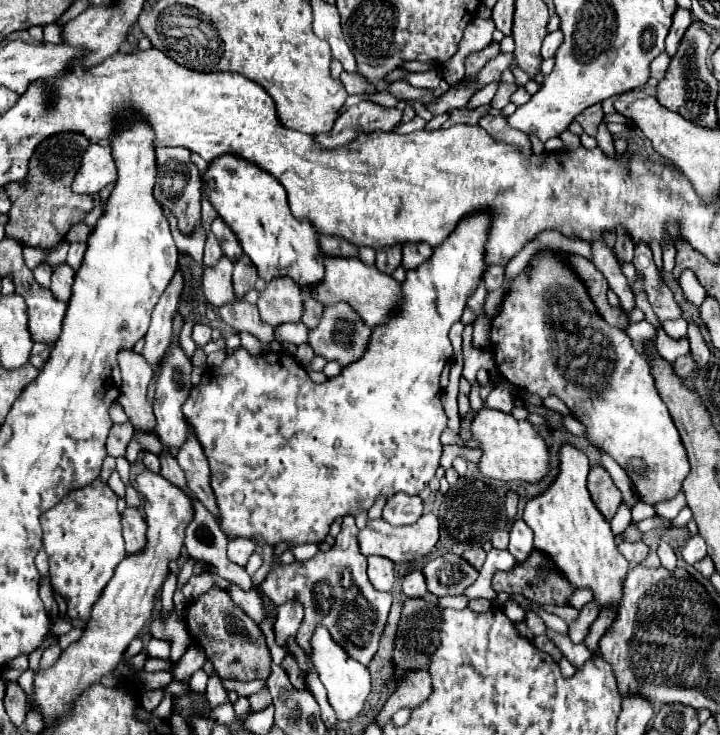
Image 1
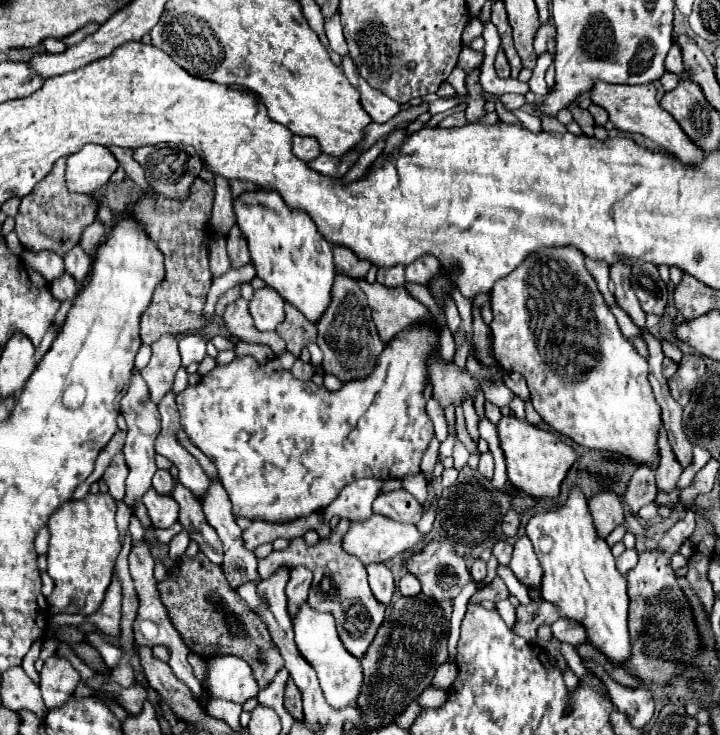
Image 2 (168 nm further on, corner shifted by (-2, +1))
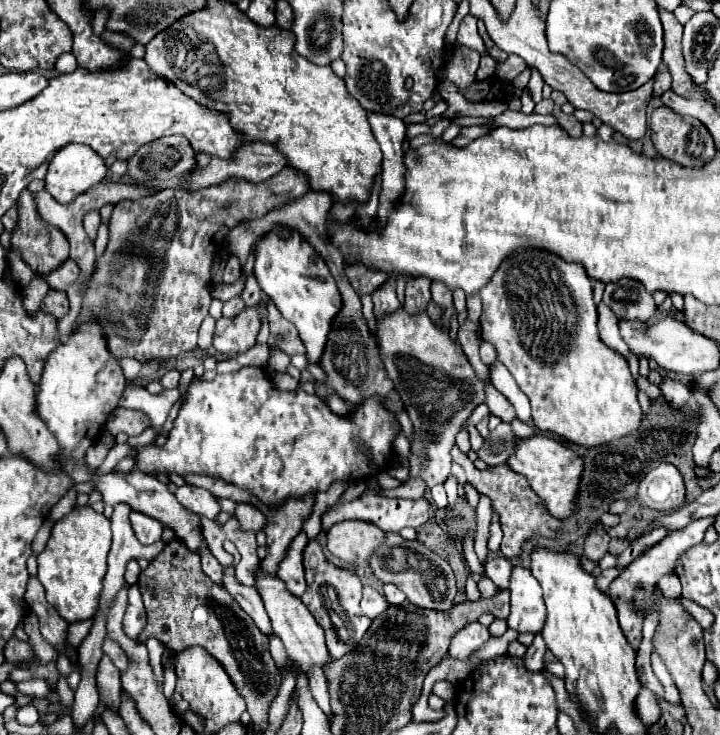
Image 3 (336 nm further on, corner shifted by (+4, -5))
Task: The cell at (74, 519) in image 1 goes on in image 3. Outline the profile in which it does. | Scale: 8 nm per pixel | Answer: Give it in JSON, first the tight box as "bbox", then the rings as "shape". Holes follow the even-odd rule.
{"bbox":[38,506,110,624],"shape":[[[80,506],[54,524],[46,548],[38,554],[38,580],[46,588],[46,600],[68,624],[90,620],[96,614],[102,578],[106,574],[110,538],[110,522],[104,514]]]}

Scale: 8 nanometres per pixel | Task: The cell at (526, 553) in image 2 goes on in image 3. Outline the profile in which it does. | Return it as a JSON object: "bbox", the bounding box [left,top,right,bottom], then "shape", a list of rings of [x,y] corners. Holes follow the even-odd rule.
{"bbox":[506,568,546,634],"shape":[[[514,568],[508,590],[512,596],[512,610],[506,620],[508,628],[516,630],[518,634],[540,634],[546,622],[546,606],[538,580],[530,570]]]}

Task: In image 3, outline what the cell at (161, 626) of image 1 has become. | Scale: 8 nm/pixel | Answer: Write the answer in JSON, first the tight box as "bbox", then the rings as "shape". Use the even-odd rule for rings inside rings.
{"bbox":[122,586,146,640],"shape":[[[132,586],[128,590],[128,608],[122,618],[122,630],[128,638],[136,640],[144,626],[146,626],[146,610],[144,610],[138,586]]]}

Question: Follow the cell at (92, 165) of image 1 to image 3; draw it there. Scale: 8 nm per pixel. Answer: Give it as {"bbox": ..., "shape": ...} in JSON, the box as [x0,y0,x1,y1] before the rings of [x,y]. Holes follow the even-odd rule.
{"bbox":[46,144,106,204],"shape":[[[70,144],[58,150],[50,160],[46,172],[46,190],[60,204],[72,202],[78,194],[86,192],[106,176],[104,160],[88,146]]]}

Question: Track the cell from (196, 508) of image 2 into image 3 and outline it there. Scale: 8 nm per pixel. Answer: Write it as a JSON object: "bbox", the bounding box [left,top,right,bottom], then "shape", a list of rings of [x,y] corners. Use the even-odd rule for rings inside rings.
{"bbox":[200,550,224,586],"shape":[[[202,550],[200,552],[200,558],[202,558],[202,570],[206,572],[206,576],[212,580],[212,582],[216,582],[216,584],[220,584],[222,586],[222,572],[224,572],[224,568],[218,564],[218,560],[210,554],[210,550]]]}

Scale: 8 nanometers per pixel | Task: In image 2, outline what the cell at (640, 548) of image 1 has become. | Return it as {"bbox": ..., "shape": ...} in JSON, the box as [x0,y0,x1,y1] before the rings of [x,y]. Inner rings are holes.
{"bbox":[616,548,638,574],"shape":[[[630,548],[630,550],[622,552],[622,556],[616,560],[616,566],[620,568],[622,574],[626,574],[628,570],[632,570],[636,566],[636,562],[638,562],[638,552],[636,552],[636,548]]]}

